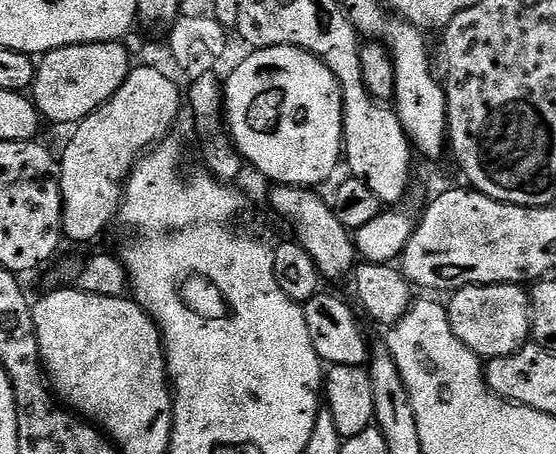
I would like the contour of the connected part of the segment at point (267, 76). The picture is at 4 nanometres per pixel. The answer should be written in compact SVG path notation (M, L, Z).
M294 46L258 48L223 81L224 118L226 131L236 149L249 165L252 164L273 185L289 184L315 189L316 184L328 180L336 163L341 163L344 146L344 111L340 84L332 72L314 54Z

